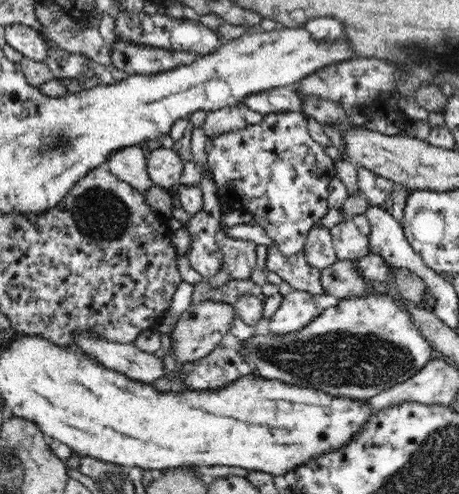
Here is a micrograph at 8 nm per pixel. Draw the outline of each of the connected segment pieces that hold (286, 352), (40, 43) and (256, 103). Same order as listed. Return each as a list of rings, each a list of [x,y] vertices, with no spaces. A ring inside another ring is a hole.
[[[372,251],[352,261],[364,280],[379,284],[383,282],[385,293],[378,295],[374,291],[368,291],[360,296],[339,299],[336,306],[322,312],[310,324],[292,334],[250,336],[247,347],[240,347],[239,351],[252,368],[260,371],[262,378],[290,382],[296,386],[312,386],[334,396],[348,396],[352,400],[366,401],[416,376],[420,369],[436,356],[430,342],[412,320],[410,311],[400,303],[402,296],[396,288],[396,283],[393,283],[392,266]]]
[[[14,24],[1,28],[8,46],[21,52],[24,57],[34,62],[42,62],[48,57],[49,46],[35,29]]]
[[[292,84],[251,94],[242,101],[250,110],[262,115],[286,111],[303,112],[302,99]]]

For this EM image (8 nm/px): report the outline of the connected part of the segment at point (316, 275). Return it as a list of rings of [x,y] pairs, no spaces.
[[[272,244],[267,247],[265,269],[278,274],[283,282],[287,282],[294,290],[312,295],[325,293],[320,280],[320,270],[308,264],[303,250],[286,256]]]

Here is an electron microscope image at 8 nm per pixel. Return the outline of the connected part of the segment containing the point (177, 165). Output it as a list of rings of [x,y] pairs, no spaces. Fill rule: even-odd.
[[[159,147],[147,157],[148,176],[154,185],[168,189],[174,184],[180,185],[184,162],[174,149]]]

